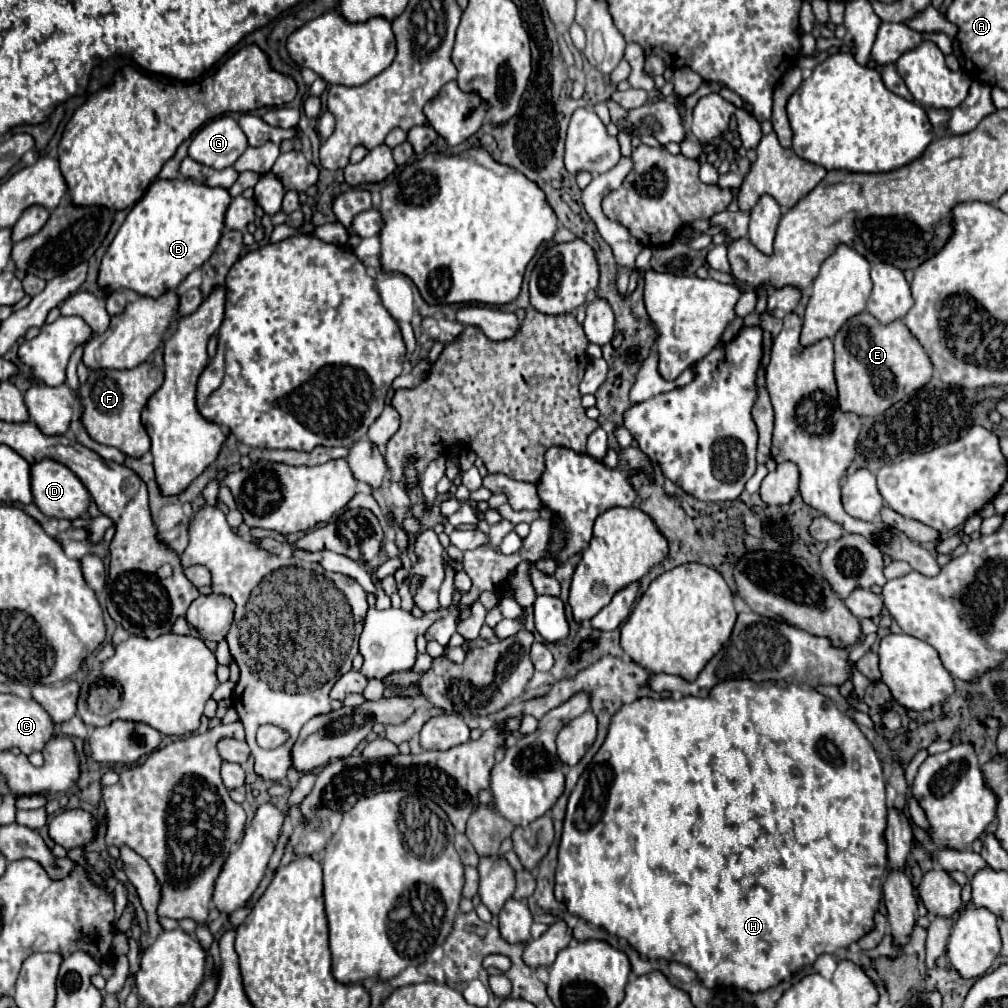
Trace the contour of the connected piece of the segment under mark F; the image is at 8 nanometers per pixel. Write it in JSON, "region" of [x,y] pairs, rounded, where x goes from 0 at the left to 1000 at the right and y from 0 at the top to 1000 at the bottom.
{"region":[[[142,359],[130,367],[90,367],[86,379],[78,383],[82,425],[94,438],[114,442],[128,454],[140,454],[148,446],[148,433],[140,421],[140,407],[150,391],[160,385],[160,381],[162,367],[148,359]]]}

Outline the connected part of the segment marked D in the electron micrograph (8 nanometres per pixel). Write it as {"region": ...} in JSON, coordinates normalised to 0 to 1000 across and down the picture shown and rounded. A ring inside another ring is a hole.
{"region":[[[45,454],[39,456],[31,462],[31,488],[33,488],[33,498],[39,502],[39,506],[49,512],[49,514],[66,514],[66,516],[74,516],[80,510],[86,508],[88,502],[88,488],[82,482],[82,478],[63,460]]]}

